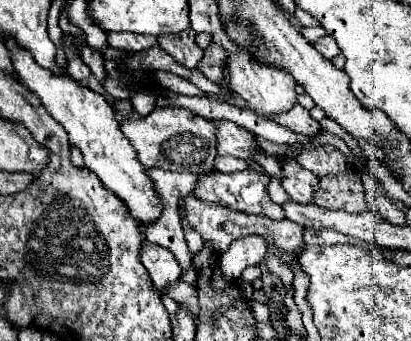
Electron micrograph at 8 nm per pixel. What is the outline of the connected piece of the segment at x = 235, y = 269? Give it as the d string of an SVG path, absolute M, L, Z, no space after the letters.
M246 236L236 240L222 256L220 268L226 278L238 280L244 268L260 264L268 256L268 246L260 236Z

